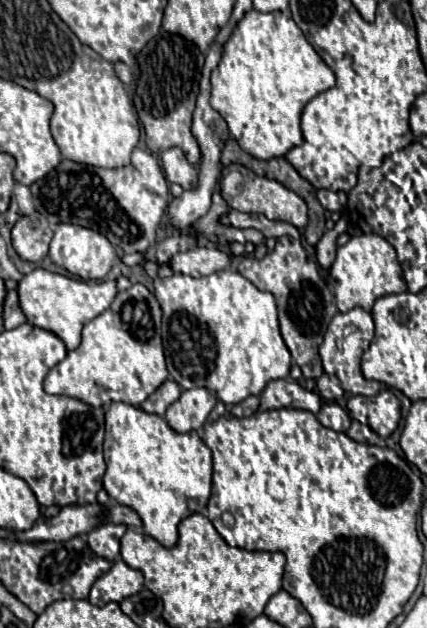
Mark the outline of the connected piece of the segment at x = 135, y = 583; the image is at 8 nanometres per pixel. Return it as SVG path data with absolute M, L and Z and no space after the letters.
M117 559L113 561L113 569L109 569L109 573L101 575L93 583L89 601L97 607L107 605L111 601L121 603L125 597L135 595L141 587L143 587L143 573L131 569L125 561Z

